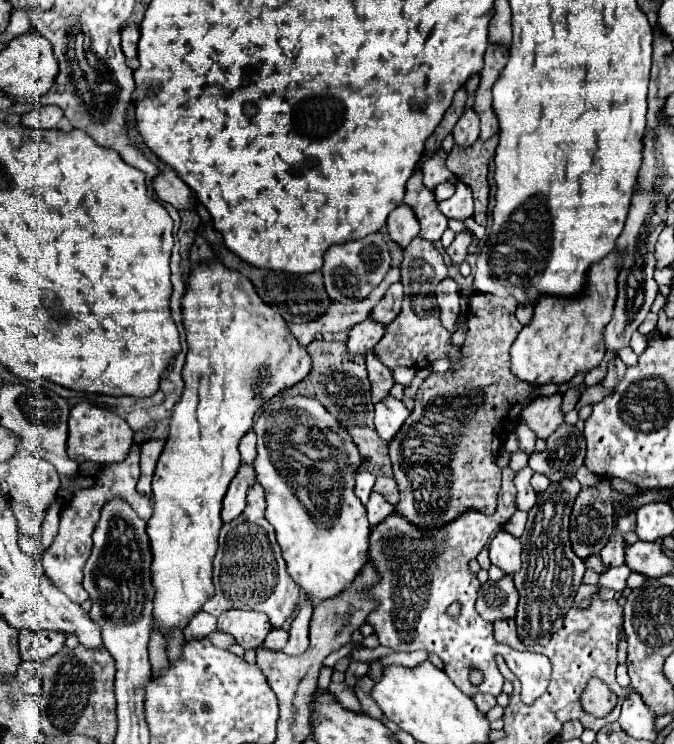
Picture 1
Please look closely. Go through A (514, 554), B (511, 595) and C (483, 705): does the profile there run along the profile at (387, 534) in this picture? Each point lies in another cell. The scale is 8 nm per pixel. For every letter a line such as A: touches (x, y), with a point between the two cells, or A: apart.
A: touches (493, 534)
B: touches (477, 610)
C: touches (485, 693)

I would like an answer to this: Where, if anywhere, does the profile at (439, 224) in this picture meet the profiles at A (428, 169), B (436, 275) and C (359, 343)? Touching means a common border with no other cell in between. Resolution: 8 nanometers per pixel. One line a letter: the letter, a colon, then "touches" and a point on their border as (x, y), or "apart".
A: touches (423, 182)
B: touches (425, 239)
C: apart

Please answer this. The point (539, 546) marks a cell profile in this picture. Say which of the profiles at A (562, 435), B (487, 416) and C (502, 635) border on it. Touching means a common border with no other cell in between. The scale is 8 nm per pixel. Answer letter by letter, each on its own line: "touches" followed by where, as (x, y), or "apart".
A: touches (562, 479)
B: apart
C: touches (517, 632)

